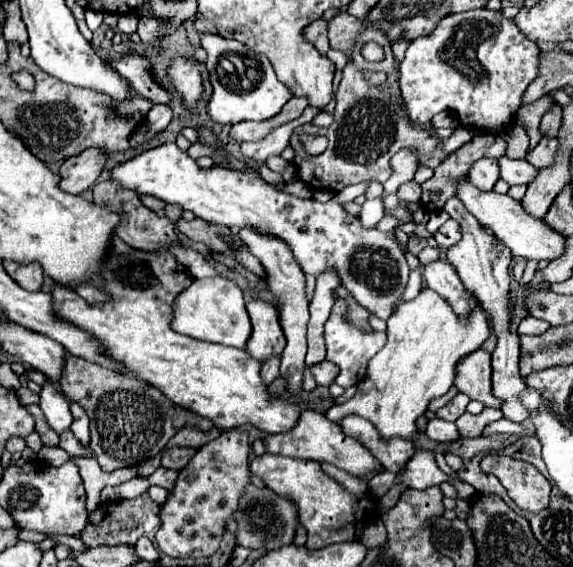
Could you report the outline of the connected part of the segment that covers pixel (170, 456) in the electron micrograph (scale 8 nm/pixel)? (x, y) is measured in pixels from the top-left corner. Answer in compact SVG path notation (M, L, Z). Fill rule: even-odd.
M173 447L173 449L167 449L163 453L163 459L161 459L161 465L163 467L169 467L169 469L175 469L175 471L181 471L187 461L195 455L197 449L189 449L189 447Z

